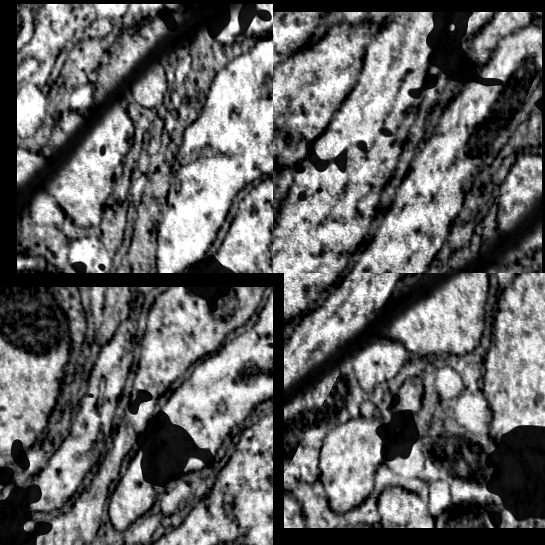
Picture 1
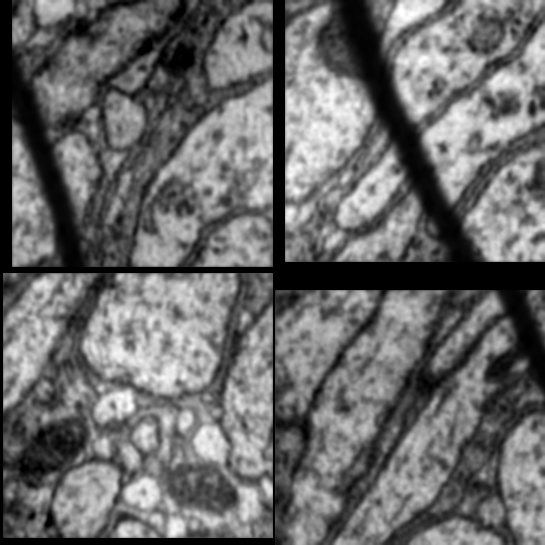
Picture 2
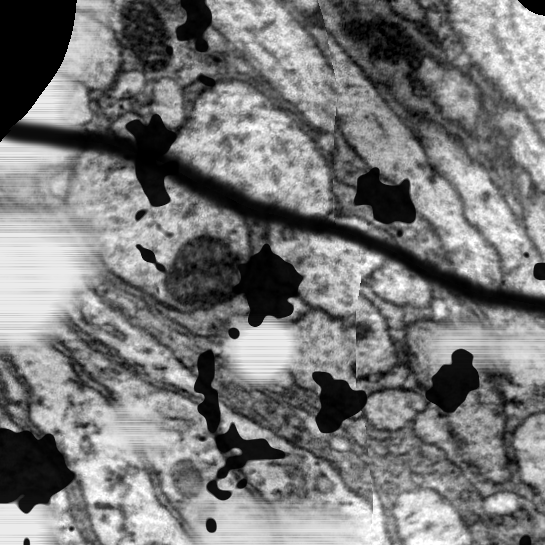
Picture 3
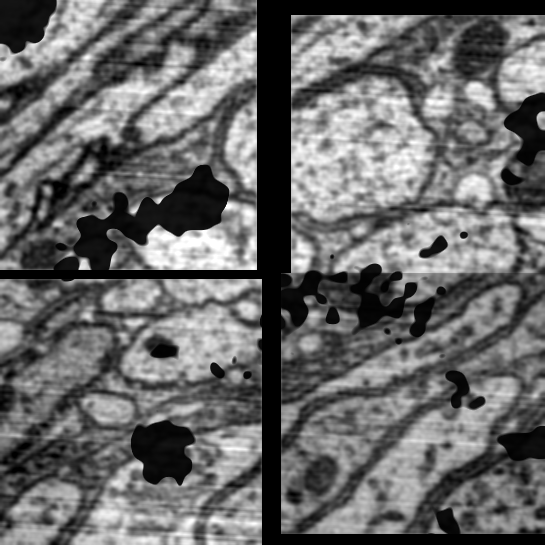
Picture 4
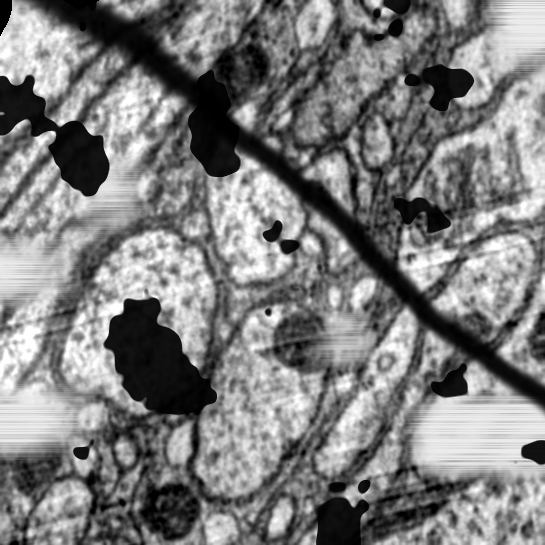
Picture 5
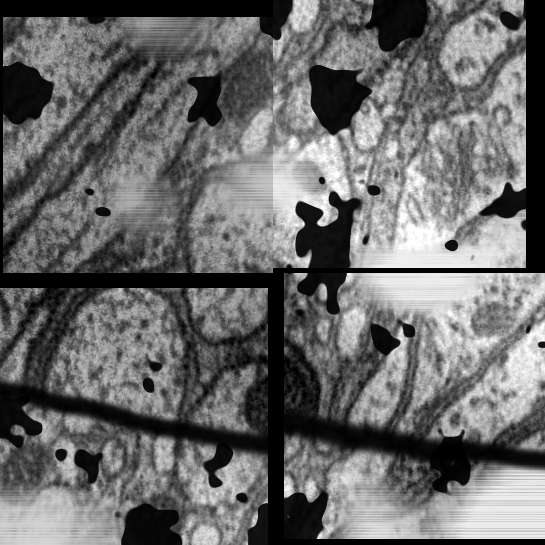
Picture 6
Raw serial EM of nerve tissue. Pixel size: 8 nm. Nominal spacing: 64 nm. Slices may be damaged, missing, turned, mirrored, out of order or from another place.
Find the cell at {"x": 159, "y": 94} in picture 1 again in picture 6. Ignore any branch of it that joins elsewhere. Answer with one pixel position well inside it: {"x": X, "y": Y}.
{"x": 369, "y": 127}

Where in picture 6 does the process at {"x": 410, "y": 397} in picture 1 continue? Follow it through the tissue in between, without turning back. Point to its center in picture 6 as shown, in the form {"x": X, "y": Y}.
{"x": 113, "y": 452}

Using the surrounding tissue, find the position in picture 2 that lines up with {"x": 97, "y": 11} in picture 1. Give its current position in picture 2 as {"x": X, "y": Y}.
{"x": 44, "y": 18}

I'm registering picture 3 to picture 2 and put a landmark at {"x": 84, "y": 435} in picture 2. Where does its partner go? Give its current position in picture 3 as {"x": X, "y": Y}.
{"x": 149, "y": 68}

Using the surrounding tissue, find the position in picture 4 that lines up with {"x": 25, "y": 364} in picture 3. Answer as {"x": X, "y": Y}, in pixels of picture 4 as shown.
{"x": 506, "y": 403}

